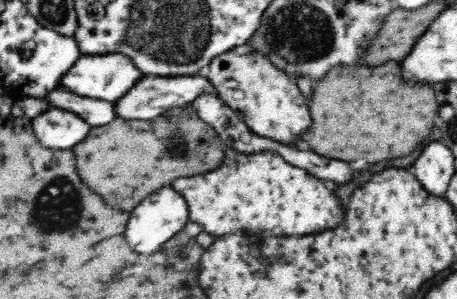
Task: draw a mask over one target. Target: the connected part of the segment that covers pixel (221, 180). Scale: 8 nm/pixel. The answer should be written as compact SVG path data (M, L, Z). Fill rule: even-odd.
M226 148L222 166L213 171L174 180L174 188L182 192L190 208L190 220L198 222L208 234L228 234L242 230L250 236L306 236L312 232L334 230L344 224L346 208L335 191L328 190L322 180L310 176L302 168L290 168L277 152L262 150L246 154Z

